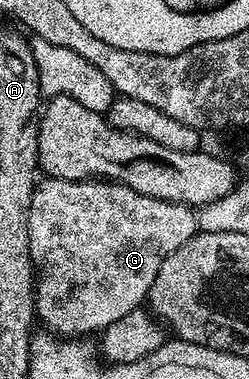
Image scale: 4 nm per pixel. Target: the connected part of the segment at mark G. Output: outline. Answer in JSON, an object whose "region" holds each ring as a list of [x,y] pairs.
{"region":[[[45,176],[30,199],[30,255],[34,273],[34,313],[45,330],[64,339],[99,334],[122,315],[141,308],[166,255],[174,255],[198,231],[198,217],[189,206],[138,195],[117,181],[60,181]]]}

